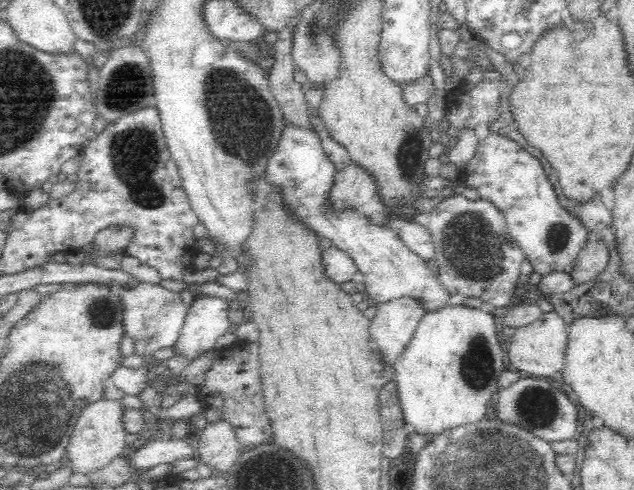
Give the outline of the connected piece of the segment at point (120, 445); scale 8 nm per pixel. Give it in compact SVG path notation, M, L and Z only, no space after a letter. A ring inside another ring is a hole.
M103 397L99 401L90 403L90 406L81 412L78 423L71 433L69 445L65 449L74 472L88 474L92 469L102 469L112 459L126 453L128 445L126 444L124 411L126 409L122 405L121 399L110 401Z

